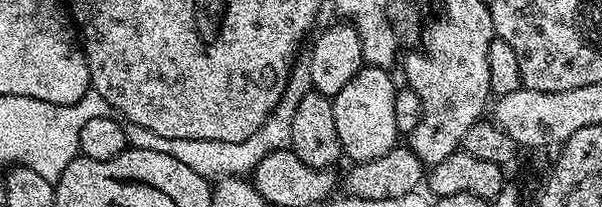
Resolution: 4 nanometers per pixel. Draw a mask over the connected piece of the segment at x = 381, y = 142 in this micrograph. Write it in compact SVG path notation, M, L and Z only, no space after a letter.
M375 67L361 68L360 72L338 91L333 100L334 123L338 127L338 139L345 158L353 157L353 162L359 163L378 159L378 155L386 155L397 148L398 134L394 127L394 95L398 88L397 82L392 82L393 74L387 69Z

